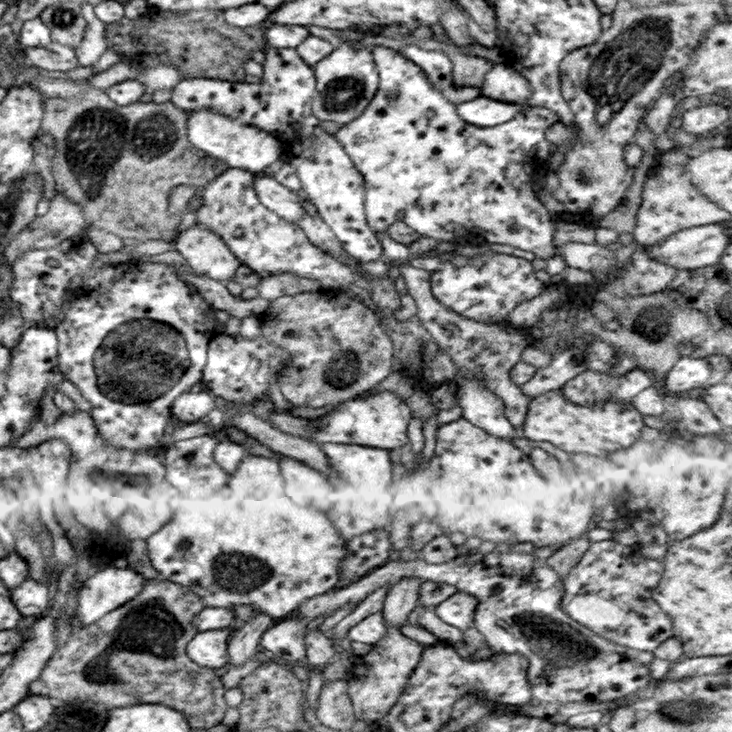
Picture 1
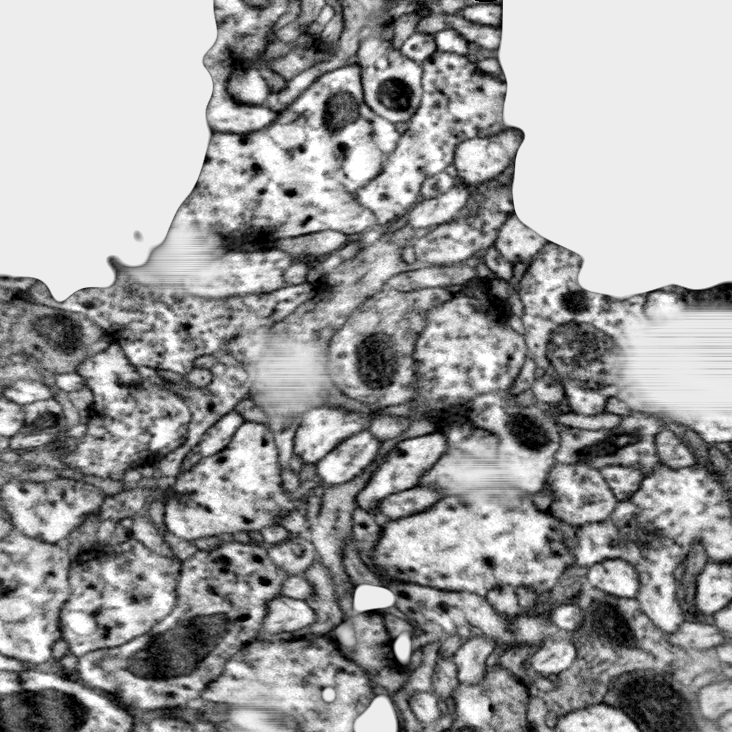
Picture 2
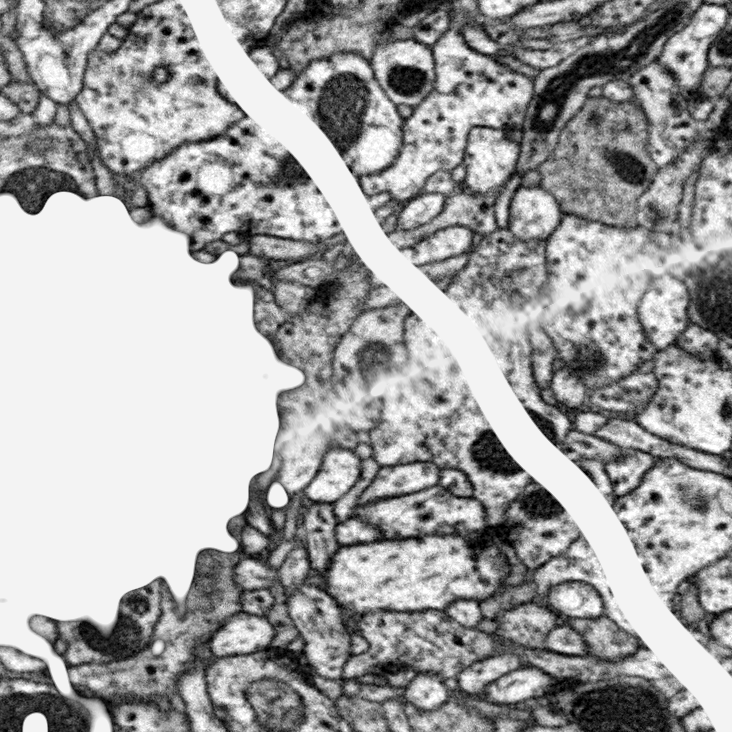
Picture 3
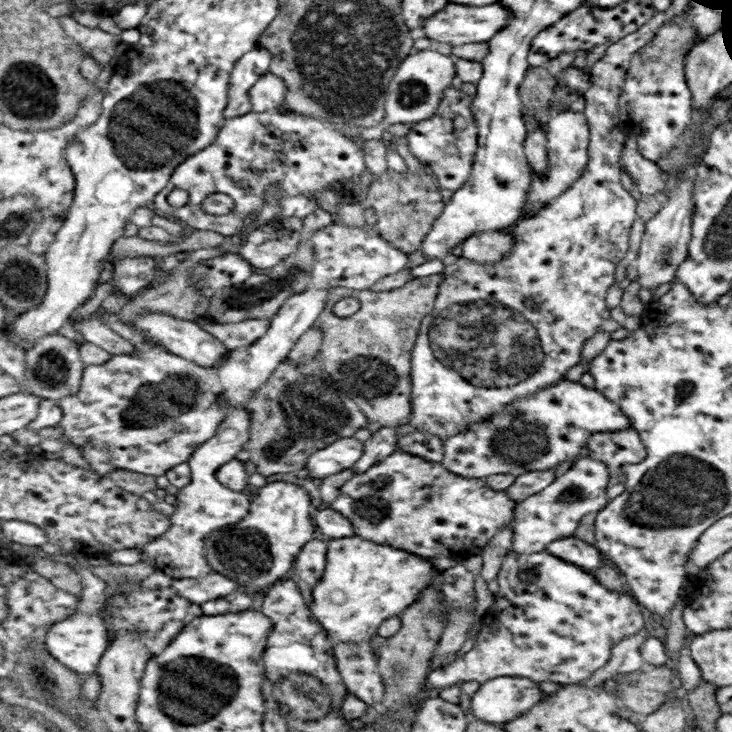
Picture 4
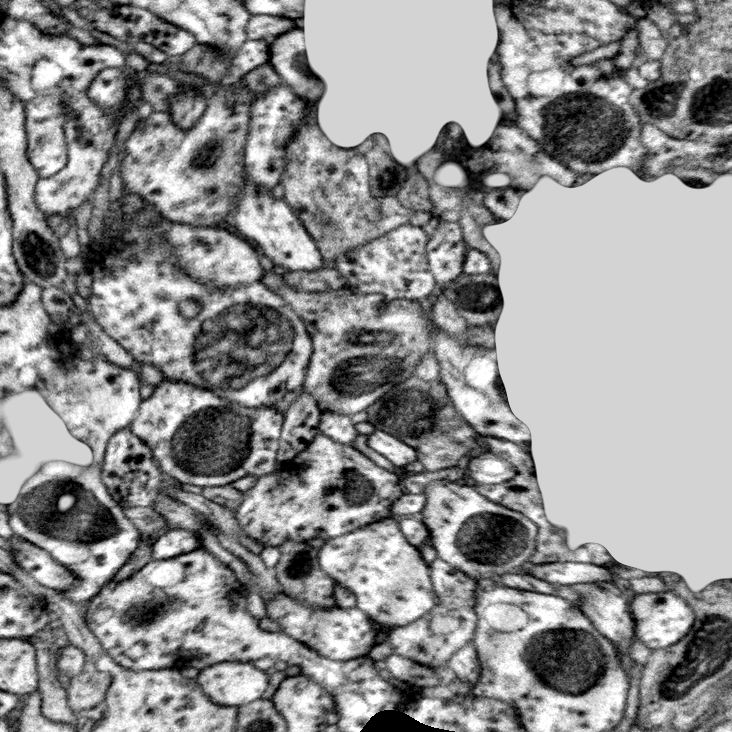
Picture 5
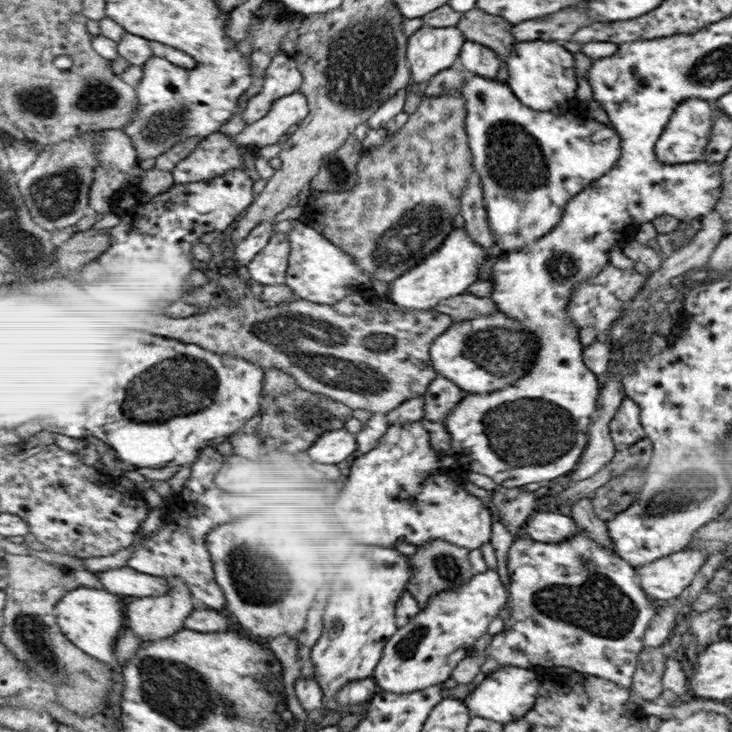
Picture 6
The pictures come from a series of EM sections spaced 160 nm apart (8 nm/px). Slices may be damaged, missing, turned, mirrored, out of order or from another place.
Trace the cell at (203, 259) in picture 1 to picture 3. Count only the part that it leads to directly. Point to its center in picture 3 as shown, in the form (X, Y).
(533, 214)

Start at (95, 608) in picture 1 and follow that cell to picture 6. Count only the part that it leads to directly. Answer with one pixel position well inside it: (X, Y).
(549, 527)

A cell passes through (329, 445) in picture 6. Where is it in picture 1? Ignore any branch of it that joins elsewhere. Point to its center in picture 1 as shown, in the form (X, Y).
(372, 471)

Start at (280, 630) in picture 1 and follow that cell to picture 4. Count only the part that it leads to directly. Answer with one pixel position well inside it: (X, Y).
(436, 725)

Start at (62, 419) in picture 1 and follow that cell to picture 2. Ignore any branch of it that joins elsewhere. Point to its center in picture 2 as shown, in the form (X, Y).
(630, 445)

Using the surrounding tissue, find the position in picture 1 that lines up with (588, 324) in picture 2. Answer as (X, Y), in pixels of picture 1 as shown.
(131, 327)

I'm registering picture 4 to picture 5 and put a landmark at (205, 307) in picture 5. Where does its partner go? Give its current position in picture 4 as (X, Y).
(522, 304)

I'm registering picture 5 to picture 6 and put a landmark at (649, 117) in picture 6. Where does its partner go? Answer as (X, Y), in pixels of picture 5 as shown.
(73, 133)

